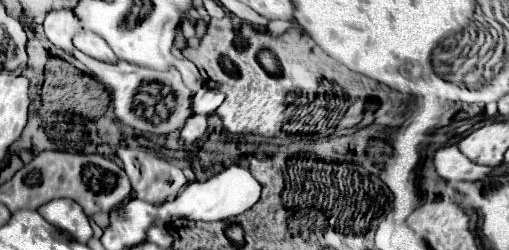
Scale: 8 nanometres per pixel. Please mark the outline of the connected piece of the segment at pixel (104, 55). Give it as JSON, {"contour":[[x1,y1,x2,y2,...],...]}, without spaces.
{"contour":[[86,29,78,31,74,35,74,41,72,43,74,43,76,49,80,49,82,53,86,53,86,55,98,59,98,61,108,61,108,63,118,61,116,55,112,53,112,49,106,45,106,41,100,35,92,33,92,31,86,31]]}

